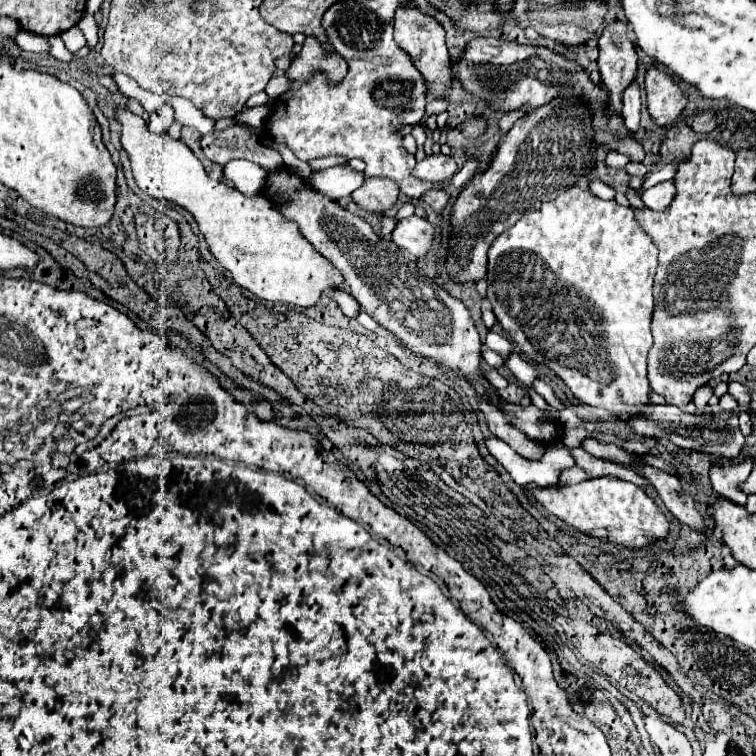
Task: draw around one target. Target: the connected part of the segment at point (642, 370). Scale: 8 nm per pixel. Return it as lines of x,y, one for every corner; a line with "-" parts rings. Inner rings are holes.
578,186
568,188
562,192
558,198
544,202
540,210
524,214
512,228
508,228
500,238
496,238
496,244
492,244
492,250
488,252
488,300
492,304
492,310
506,330
506,334
512,338
516,348
524,352
530,360
538,364
546,364
552,368
572,390
572,394
588,406
604,408
612,416
618,416
622,420
642,416
648,412
652,406
650,402
650,386
646,378
646,354
652,346
652,332
650,332
650,322
652,322
652,310
654,310
654,298
652,298
652,282
656,274
656,258
658,258
658,248
654,246
652,238
642,230
642,226
636,222
634,210
620,206
618,202
606,202
594,196
592,192
584,192

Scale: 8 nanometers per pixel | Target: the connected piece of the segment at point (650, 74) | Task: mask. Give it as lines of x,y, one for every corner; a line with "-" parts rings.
656,66
646,68
646,102
650,118
656,124
656,130
666,130
682,114
688,96
680,86

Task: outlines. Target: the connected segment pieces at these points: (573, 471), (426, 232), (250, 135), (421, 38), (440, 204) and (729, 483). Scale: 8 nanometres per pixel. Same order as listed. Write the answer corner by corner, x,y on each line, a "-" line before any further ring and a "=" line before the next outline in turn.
574,465
572,468
564,470
559,477
559,485
574,485
586,480
590,480
591,477
587,475
581,468
=
410,216
410,218
398,222
396,230
392,232
392,240
410,258
420,260
428,254
428,250
432,246
434,226
426,218
=
230,126
220,132
210,132
200,138
202,152
216,164
226,164
236,158
244,158
260,164
264,170
276,170
282,166
282,158
276,150
264,146
260,138
246,126
=
404,6
404,10
396,10
394,20
394,40
396,44
412,58
414,68
422,74
426,82
426,92
434,98
448,98
448,88
452,84
452,70
450,70
450,56
444,42
444,28
430,18
428,14
422,14
416,6
=
432,190
432,194
428,194
428,198
422,198
436,214
440,214
444,210
444,206
448,204
450,196
444,190
=
750,456
745,457
742,464
733,463
730,468
720,468
720,466
712,466
710,470
710,480
712,480
712,486
714,486
714,494
718,498
726,498
738,506
744,506
746,504
746,494
740,494
740,490
736,490
736,486
740,482
744,482
744,478
750,474
752,470
752,464
754,464

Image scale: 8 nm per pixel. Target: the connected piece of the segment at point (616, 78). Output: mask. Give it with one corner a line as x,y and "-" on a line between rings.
612,22
600,36
598,68
602,86
608,94
608,108
616,114
622,110
622,92
636,76
636,46
626,22

